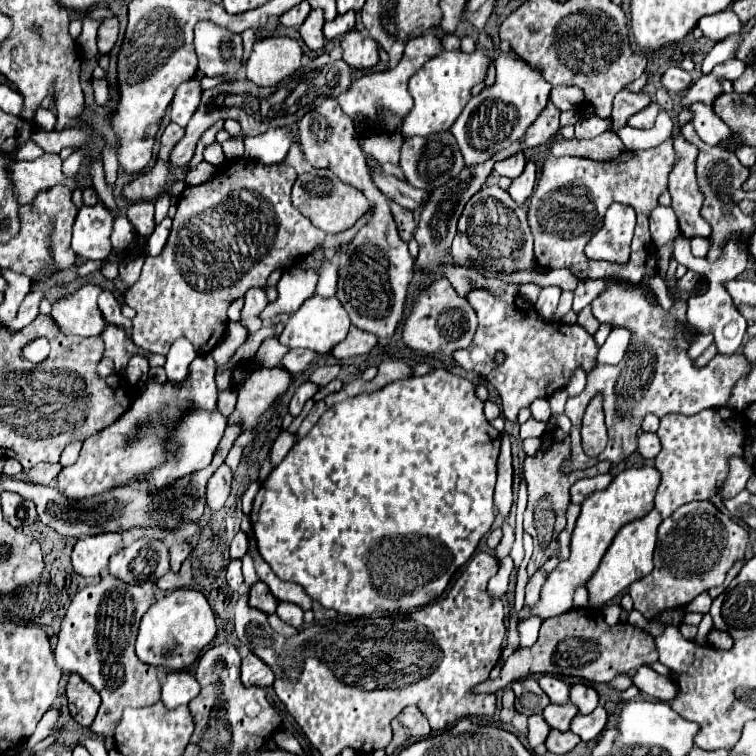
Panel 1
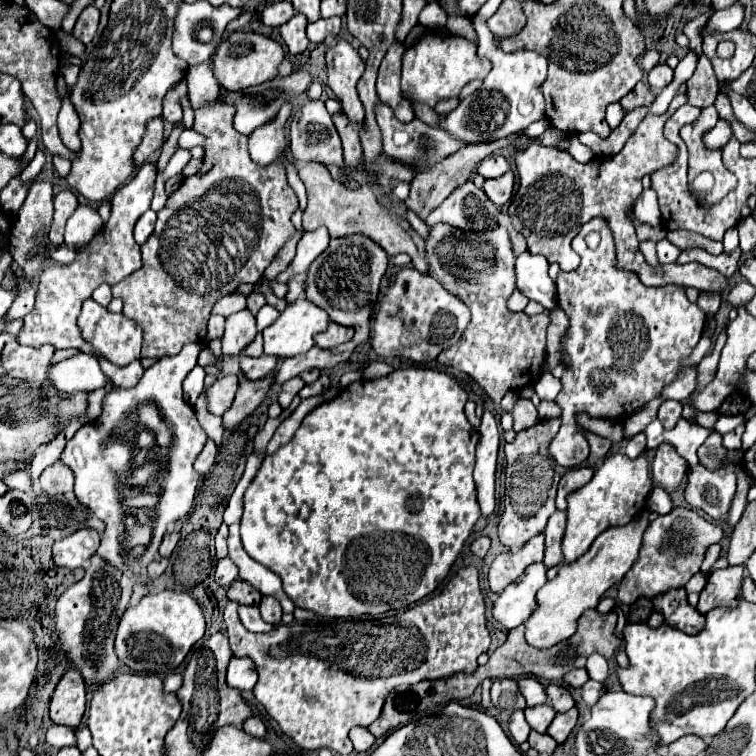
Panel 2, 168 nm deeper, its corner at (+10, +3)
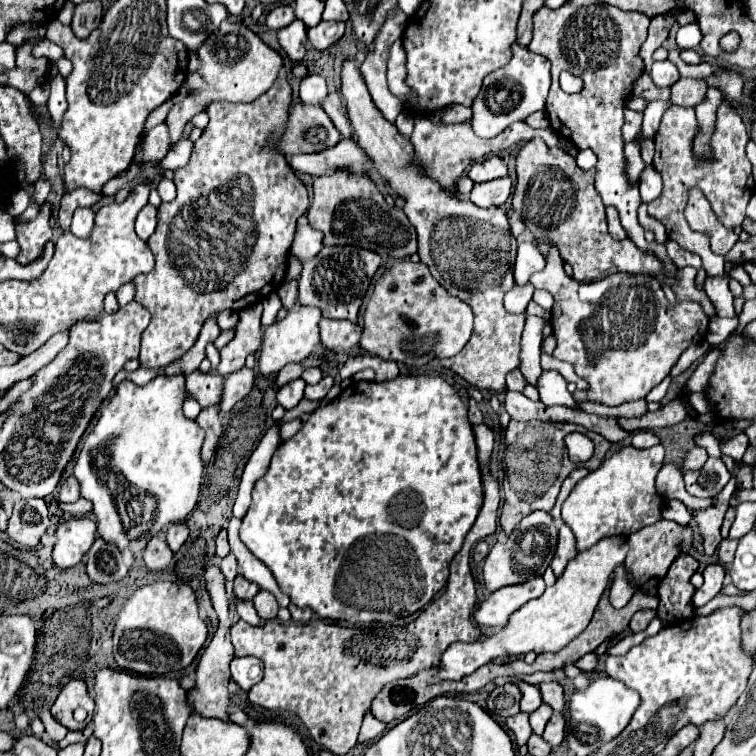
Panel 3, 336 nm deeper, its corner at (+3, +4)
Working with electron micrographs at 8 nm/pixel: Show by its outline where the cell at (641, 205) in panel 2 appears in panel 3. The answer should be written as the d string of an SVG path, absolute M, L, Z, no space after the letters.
M646 168L640 178L640 196L644 204L654 202L662 192L662 180L660 174L654 168Z

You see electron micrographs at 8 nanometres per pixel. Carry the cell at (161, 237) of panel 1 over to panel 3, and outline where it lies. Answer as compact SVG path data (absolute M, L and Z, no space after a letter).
M146 204L138 218L136 218L136 234L142 238L142 240L148 240L156 230L156 208L152 204Z

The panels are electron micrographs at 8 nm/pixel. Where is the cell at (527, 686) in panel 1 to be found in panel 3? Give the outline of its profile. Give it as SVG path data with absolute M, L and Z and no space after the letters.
M508 682L492 690L488 698L488 712L496 718L508 718L520 712L520 688L516 682Z

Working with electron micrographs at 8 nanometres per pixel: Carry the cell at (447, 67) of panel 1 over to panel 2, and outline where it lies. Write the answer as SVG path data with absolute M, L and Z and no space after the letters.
M429 31L405 51L407 53L401 59L401 91L413 99L425 99L429 107L435 107L435 103L441 99L457 97L469 81L483 79L491 69L489 59L477 55L477 43L461 35L443 35L441 31Z

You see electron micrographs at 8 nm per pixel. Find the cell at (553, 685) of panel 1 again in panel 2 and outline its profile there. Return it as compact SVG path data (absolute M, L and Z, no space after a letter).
M523 677L523 679L517 681L517 685L519 685L521 695L525 697L527 707L535 707L535 705L541 705L541 703L547 701L545 687L543 687L537 679L533 679L533 677Z

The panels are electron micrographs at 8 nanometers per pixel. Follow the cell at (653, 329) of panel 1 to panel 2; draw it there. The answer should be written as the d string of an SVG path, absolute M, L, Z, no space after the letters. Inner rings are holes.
M591 219L589 223L585 223L581 231L575 235L571 246L577 255L581 255L581 263L575 271L569 273L559 271L555 279L557 305L569 317L569 329L561 341L561 355L559 355L559 363L567 367L561 377L563 391L555 399L557 405L561 407L563 425L557 437L549 445L549 453L565 469L573 469L589 457L589 445L585 435L581 433L581 427L575 421L575 413L587 411L591 417L601 417L601 419L625 419L637 413L651 399L659 397L661 389L677 377L677 373L681 371L679 361L691 355L693 347L699 343L705 323L705 313L701 313L697 303L691 303L687 299L683 287L677 285L647 287L639 281L635 273L619 271L615 267L613 237L603 219ZM591 233L599 235L595 247L589 245L587 239Z

